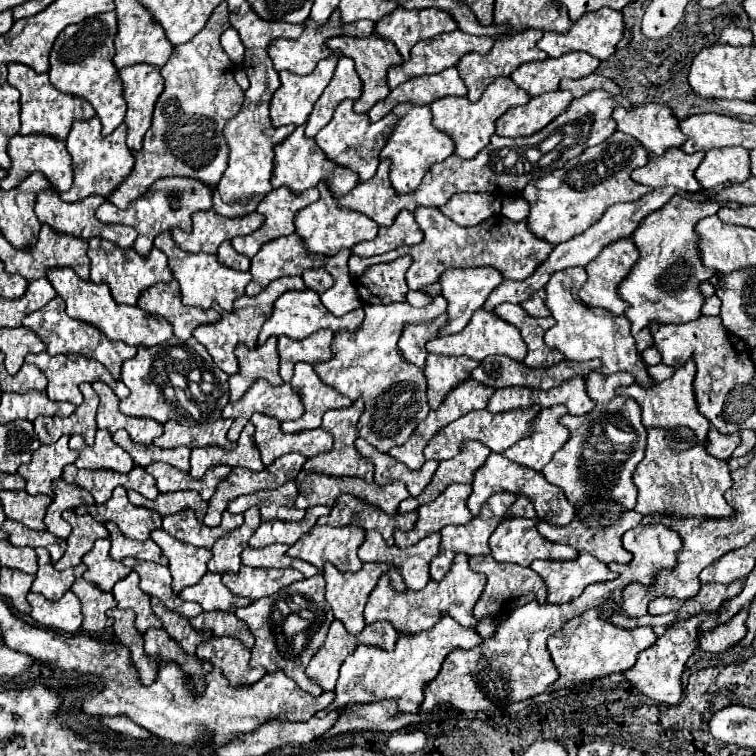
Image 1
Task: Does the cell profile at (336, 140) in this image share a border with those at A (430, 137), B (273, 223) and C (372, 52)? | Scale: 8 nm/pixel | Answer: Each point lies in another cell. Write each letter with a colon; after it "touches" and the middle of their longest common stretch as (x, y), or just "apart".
A: touches (390, 133)
B: apart
C: touches (355, 110)

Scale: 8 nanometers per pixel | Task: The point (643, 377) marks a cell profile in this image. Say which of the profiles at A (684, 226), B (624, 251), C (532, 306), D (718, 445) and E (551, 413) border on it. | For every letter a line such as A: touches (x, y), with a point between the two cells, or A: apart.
A: touches (632, 334)
B: touches (589, 304)
C: touches (544, 302)
D: apart
E: apart

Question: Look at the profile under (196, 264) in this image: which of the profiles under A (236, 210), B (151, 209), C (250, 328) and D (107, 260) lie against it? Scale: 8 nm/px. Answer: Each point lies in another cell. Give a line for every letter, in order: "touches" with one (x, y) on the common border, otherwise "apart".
A: apart
B: touches (159, 234)
C: touches (224, 308)
D: touches (167, 259)

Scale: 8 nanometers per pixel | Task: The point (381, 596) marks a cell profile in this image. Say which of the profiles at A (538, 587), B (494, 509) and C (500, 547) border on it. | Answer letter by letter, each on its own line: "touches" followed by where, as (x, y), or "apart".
A: touches (483, 588)
B: touches (451, 564)
C: apart

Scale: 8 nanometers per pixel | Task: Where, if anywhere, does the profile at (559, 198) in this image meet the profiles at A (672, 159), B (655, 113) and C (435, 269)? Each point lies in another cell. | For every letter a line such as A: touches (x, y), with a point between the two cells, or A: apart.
A: touches (639, 182)
B: touches (635, 138)
C: touches (537, 236)

